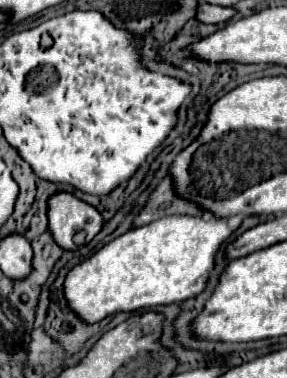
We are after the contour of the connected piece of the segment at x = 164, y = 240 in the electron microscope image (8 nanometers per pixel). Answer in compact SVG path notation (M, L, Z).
M170 215L130 229L68 273L66 299L86 323L102 321L120 311L182 303L206 289L214 271L214 257L232 233L234 227L228 225L228 219L198 215Z

